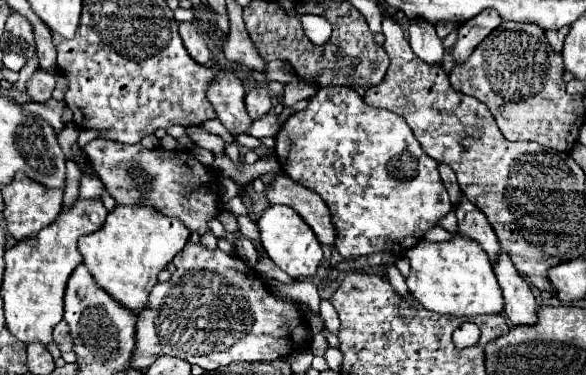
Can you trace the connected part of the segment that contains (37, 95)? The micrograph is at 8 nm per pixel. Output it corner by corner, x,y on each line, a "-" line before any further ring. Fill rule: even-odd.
36,69
36,73
26,83
26,91
34,101
44,103
52,97
54,85
56,85
56,75
54,73
50,73
46,69

